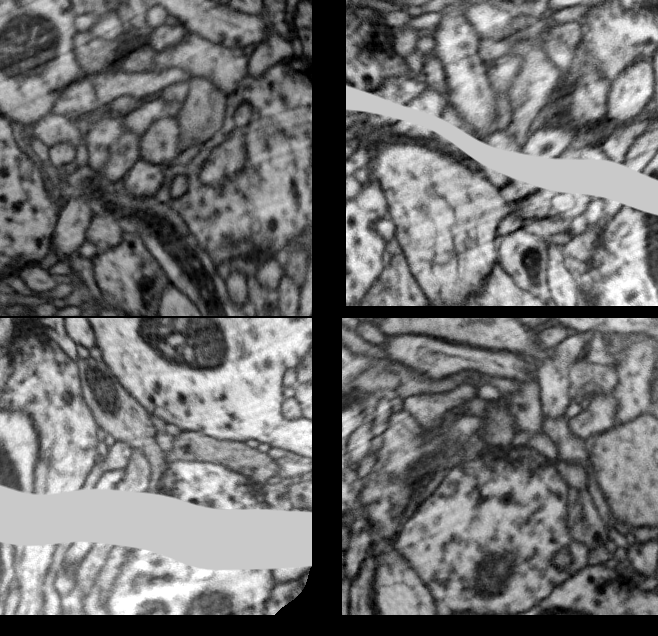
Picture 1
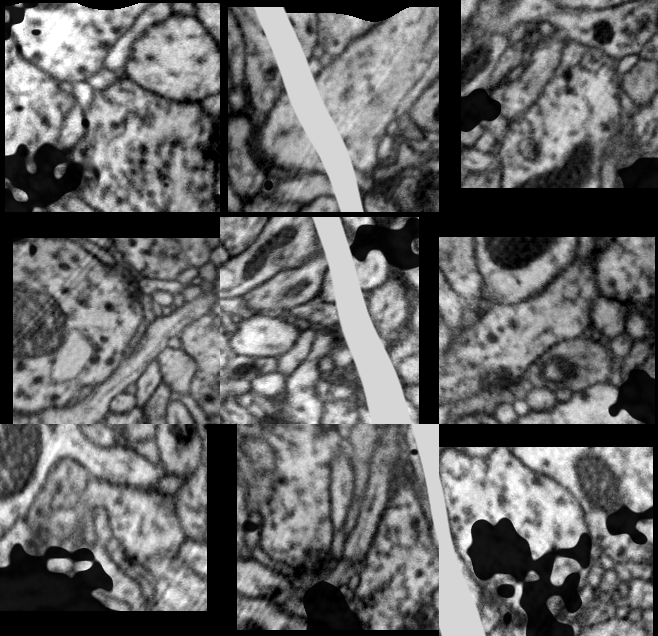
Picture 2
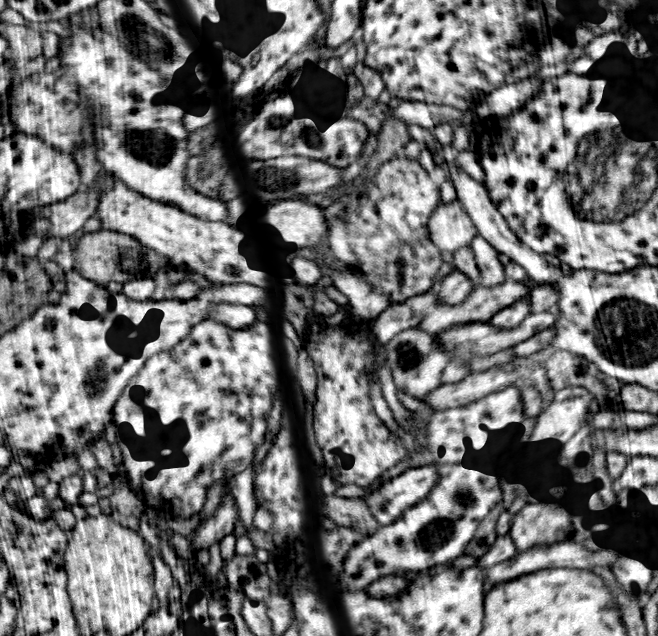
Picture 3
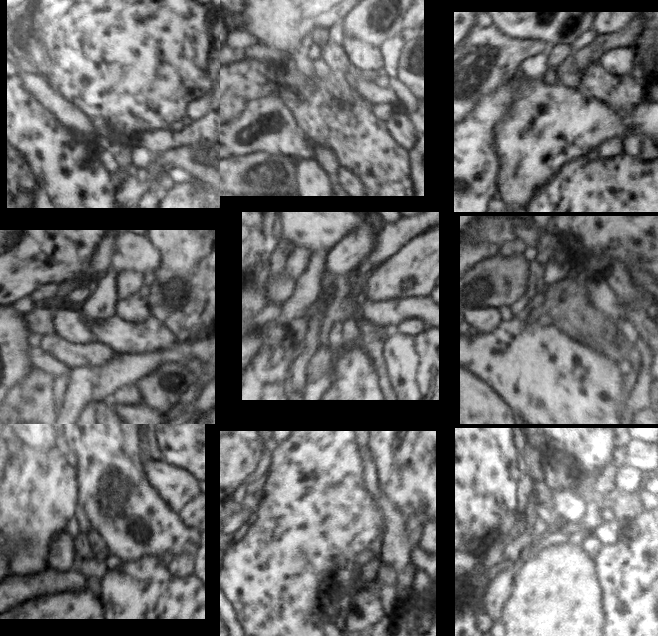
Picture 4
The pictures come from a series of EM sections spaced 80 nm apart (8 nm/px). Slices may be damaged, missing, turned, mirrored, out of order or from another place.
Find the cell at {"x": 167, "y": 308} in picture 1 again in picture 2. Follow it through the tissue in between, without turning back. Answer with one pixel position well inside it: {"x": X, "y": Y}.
{"x": 262, "y": 337}

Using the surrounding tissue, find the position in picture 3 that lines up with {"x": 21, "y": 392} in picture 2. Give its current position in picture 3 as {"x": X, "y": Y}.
{"x": 618, "y": 250}

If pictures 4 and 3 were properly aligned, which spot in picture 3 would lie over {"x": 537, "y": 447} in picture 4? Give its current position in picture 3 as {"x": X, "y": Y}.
{"x": 92, "y": 425}

